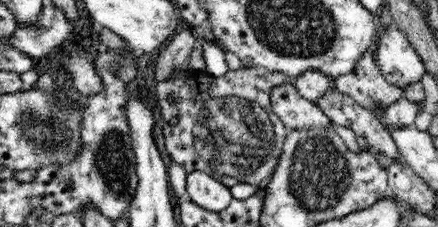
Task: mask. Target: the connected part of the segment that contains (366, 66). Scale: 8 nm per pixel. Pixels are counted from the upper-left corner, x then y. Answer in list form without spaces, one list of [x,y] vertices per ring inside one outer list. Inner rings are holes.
[[[375,34],[368,51],[356,62],[350,73],[334,78],[335,91],[352,97],[362,108],[380,115],[386,107],[406,97],[404,87],[388,82],[376,66],[374,49],[378,36]]]

